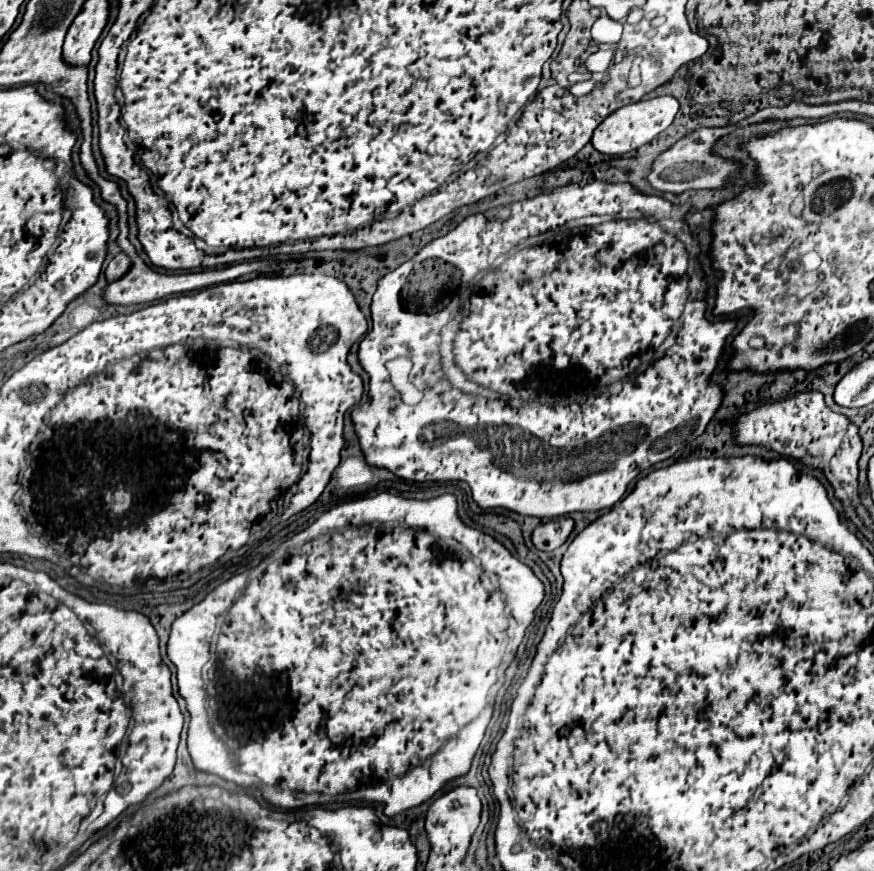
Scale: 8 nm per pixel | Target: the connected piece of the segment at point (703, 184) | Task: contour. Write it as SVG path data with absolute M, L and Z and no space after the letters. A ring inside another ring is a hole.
M698 127L694 131L688 131L670 149L662 151L654 159L652 171L648 175L650 185L656 191L670 191L676 195L684 193L688 189L718 189L718 187L722 187L728 181L728 177L738 169L738 165L732 161L724 161L712 153L712 145L720 137L722 137L722 127Z

